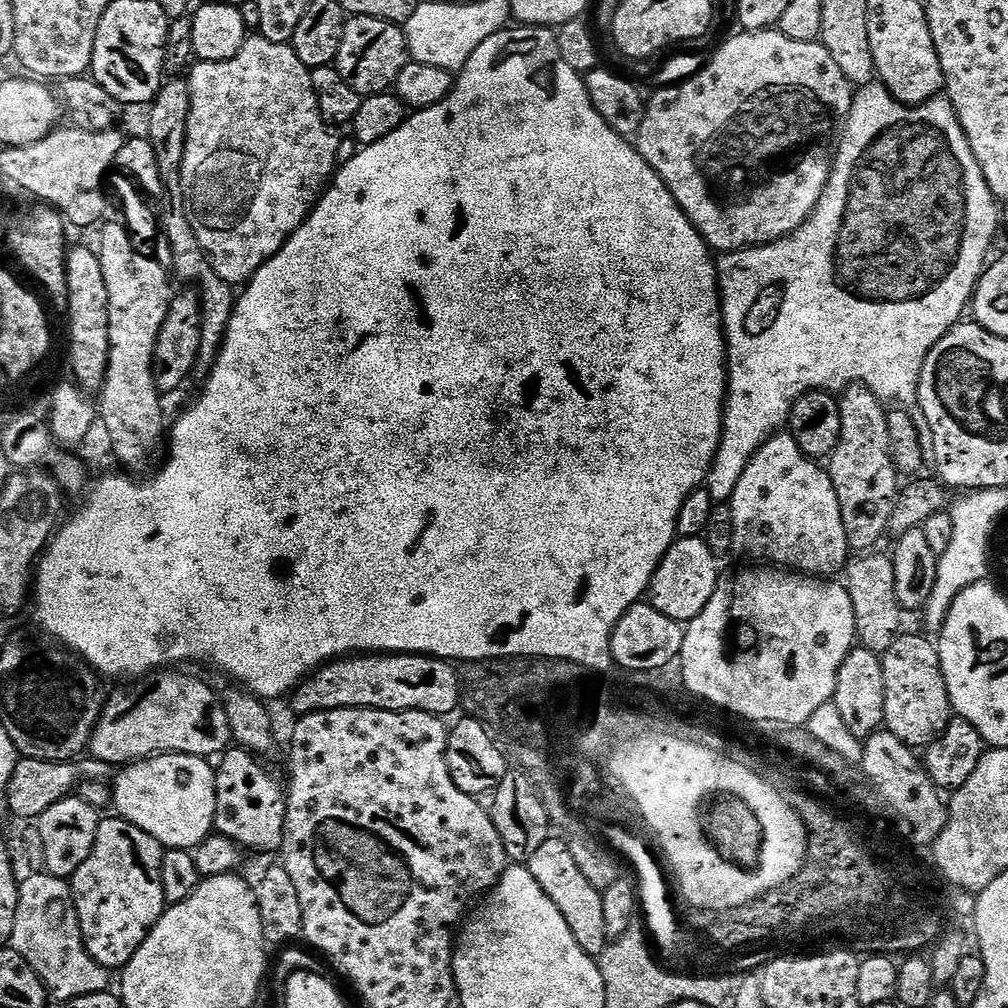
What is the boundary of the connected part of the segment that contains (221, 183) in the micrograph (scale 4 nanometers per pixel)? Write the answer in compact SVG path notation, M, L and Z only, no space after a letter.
M252 34L234 58L222 62L202 60L193 63L191 70L192 73L188 72L186 76L190 90L190 118L186 126L180 179L186 214L213 268L220 265L220 230L224 234L228 232L228 242L232 234L242 236L244 246L248 242L248 258L252 260L242 260L238 274L226 272L220 275L230 285L243 286L269 258L282 250L284 243L303 226L324 195L326 185L338 168L336 155L340 152L340 140L322 118L314 94L312 73L302 58L298 58L291 43L270 42L265 36Z

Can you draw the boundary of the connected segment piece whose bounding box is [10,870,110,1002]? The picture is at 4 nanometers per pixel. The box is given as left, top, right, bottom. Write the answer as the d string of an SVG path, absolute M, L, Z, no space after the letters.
M37 870L33 876L25 880L23 877L19 886L18 914L14 918L14 934L10 946L22 954L30 966L34 966L34 974L42 978L49 997L53 1001L67 1002L82 995L109 991L109 969L94 962L84 945L71 883Z

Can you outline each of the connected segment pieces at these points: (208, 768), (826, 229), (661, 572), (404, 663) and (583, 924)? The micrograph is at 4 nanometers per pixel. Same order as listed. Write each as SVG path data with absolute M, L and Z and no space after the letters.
M165 752L162 756L151 756L149 760L138 760L115 773L111 789L115 815L138 826L138 830L146 830L146 834L150 834L150 838L154 838L165 849L191 850L198 846L198 842L213 835L216 826L216 769L203 756Z
M879 82L863 85L863 87L853 95L852 105L848 111L848 119L843 121L842 131L839 133L839 136L840 145L836 148L836 161L832 164L832 173L826 176L824 188L820 191L820 197L816 203L816 208L808 215L807 220L805 220L803 224L793 227L782 239L775 240L772 244L761 244L755 248L741 248L738 252L729 252L721 255L719 259L716 260L716 274L720 282L720 313L724 315L724 338L728 341L728 395L724 405L724 432L720 435L720 448L716 452L716 457L712 463L712 469L708 471L708 478L706 481L708 493L712 495L713 501L731 501L732 495L734 494L734 486L738 482L738 478L742 478L742 470L746 470L750 458L754 458L756 451L758 451L771 436L777 435L777 433L787 425L788 415L794 406L794 402L798 398L805 396L807 392L831 392L833 394L840 394L844 389L851 388L854 384L862 384L864 387L869 388L873 395L881 402L888 402L888 399L915 401L918 396L918 385L920 383L920 375L922 374L924 360L930 354L930 350L933 346L941 340L944 334L961 323L963 316L960 315L962 315L963 312L967 313L969 311L972 295L976 292L976 284L980 281L981 276L984 274L985 267L989 263L990 255L988 256L988 251L992 248L992 239L995 238L996 227L1000 224L1000 212L996 209L996 207L998 207L998 201L996 197L992 195L990 186L986 182L986 178L982 174L982 170L974 158L970 142L962 130L960 119L956 117L956 112L947 98L943 95L938 95L932 100L927 100L924 104L913 104L909 106L907 104L899 104L897 100L888 93L888 89Z
M699 536L677 539L662 558L652 579L650 602L659 612L666 614L666 618L691 622L698 614L702 614L702 610L706 610L706 602L710 602L716 593L722 576L716 573L716 556L706 541Z
M356 654L317 668L291 693L296 714L335 708L377 708L391 712L429 712L448 718L462 704L462 676L451 663L415 654Z
M550 838L538 846L538 851L526 861L530 874L534 874L534 882L542 886L546 898L558 906L562 918L566 918L566 926L570 926L570 934L574 934L574 942L582 946L587 956L598 958L608 945L606 934L606 913L602 910L602 893L594 890L590 882L578 870L574 862L574 854L570 854L567 843L562 839Z

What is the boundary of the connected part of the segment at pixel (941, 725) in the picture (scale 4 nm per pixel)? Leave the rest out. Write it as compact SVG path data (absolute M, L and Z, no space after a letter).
M900 634L882 655L884 679L883 727L913 750L929 748L954 719L952 703L942 678L942 666L935 643L924 636Z

